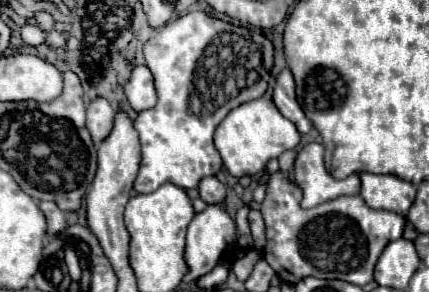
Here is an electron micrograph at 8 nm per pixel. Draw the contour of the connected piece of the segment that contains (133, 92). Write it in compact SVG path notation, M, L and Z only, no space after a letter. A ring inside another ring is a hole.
M138 65L132 69L128 83L124 85L126 99L130 107L140 113L146 109L152 109L156 105L156 91L152 83L152 73L146 65Z

